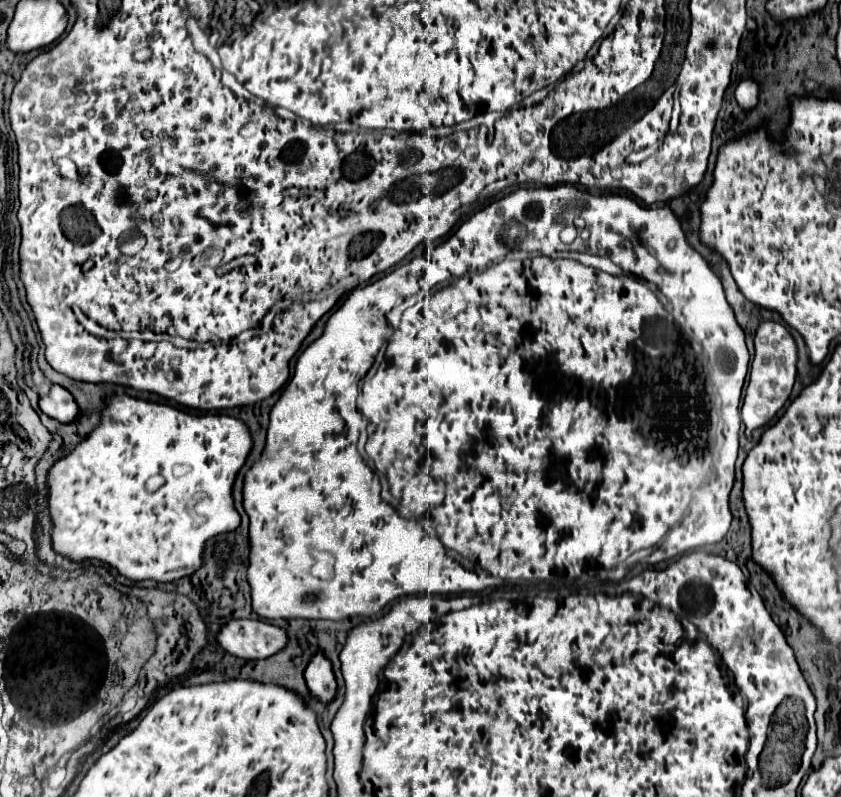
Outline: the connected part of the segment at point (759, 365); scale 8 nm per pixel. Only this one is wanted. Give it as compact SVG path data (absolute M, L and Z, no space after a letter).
M776 322L760 324L754 336L754 346L756 346L756 356L752 362L750 384L748 384L744 406L742 406L742 422L746 424L748 430L760 428L774 418L774 414L788 400L794 386L794 378L796 378L796 344L790 332L786 330L786 326Z

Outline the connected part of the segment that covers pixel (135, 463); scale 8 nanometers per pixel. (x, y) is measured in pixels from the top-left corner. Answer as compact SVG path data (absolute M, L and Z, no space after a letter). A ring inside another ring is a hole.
M112 394L108 402L104 402L104 408L100 412L100 422L98 426L82 440L78 442L70 452L60 456L50 470L46 472L46 488L48 488L48 508L50 508L50 520L52 520L52 530L50 530L50 540L52 540L52 550L72 562L84 562L84 560L100 560L112 568L118 570L120 576L128 578L130 582L144 582L144 580L154 580L154 582L172 582L184 576L192 576L200 566L202 566L202 554L204 546L208 540L234 532L240 526L240 514L234 508L234 498L232 498L232 486L236 480L238 470L244 466L246 456L250 454L254 440L250 436L250 430L246 422L242 422L236 416L230 414L194 414L186 412L182 408L170 406L170 404L160 404L160 402L150 402L142 398L130 398L126 394ZM154 474L164 476L164 486L160 486L156 492L146 490L146 480Z

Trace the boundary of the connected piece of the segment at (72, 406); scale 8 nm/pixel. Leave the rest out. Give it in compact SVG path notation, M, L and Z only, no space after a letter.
M56 384L50 386L46 396L40 396L38 406L46 416L50 416L62 424L74 422L78 416L76 402L74 402L72 394L68 394L68 390L64 390L62 386L56 386Z

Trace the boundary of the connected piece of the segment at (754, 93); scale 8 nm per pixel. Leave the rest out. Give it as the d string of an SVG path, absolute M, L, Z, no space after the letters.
M752 78L750 80L740 80L736 90L734 90L734 96L738 98L736 102L740 104L740 108L750 110L758 104L758 84Z

